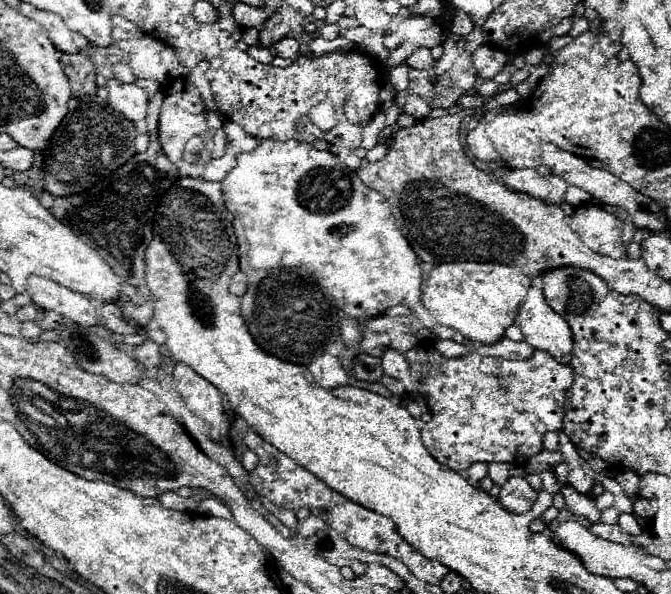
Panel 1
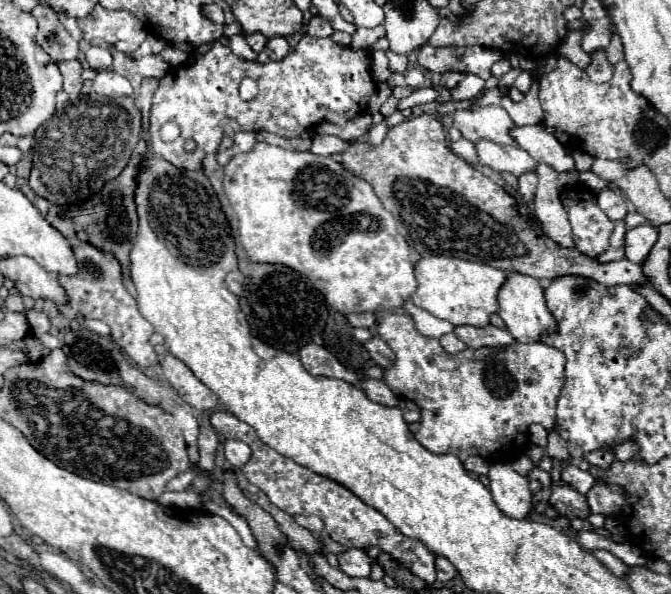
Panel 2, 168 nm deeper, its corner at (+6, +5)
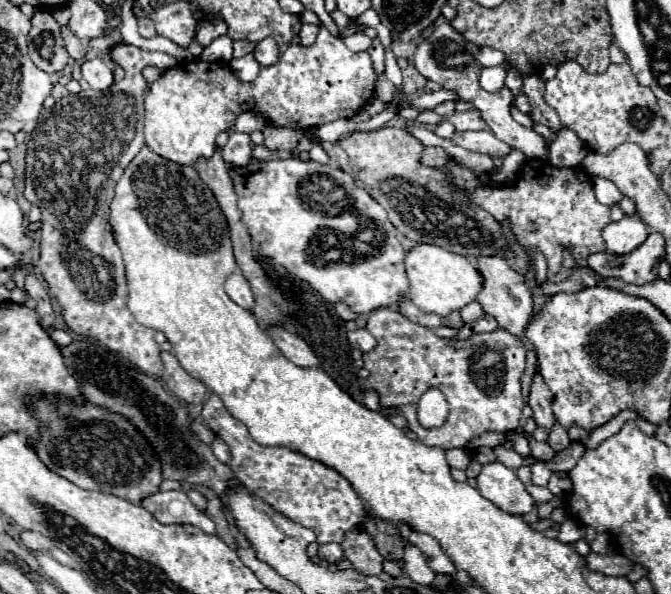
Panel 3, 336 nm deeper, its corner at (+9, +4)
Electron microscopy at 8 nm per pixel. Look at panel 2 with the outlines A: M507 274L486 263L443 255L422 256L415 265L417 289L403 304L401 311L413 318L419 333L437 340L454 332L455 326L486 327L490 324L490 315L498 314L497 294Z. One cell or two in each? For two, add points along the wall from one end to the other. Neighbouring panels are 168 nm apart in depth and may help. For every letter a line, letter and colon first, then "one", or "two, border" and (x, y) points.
A: two, border (410, 299), (416, 306), (450, 322), (454, 326)

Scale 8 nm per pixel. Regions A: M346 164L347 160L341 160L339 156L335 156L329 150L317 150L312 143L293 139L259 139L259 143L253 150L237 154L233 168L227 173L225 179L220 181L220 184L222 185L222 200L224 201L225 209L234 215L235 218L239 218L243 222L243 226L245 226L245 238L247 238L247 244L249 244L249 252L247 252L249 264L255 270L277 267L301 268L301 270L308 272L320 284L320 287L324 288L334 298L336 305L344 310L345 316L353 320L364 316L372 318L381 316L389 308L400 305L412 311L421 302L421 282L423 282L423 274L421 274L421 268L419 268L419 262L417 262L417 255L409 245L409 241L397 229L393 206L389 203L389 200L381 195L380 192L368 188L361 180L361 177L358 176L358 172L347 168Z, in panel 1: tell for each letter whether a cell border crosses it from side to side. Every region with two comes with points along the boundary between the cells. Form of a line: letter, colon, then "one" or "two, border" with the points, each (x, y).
A: one

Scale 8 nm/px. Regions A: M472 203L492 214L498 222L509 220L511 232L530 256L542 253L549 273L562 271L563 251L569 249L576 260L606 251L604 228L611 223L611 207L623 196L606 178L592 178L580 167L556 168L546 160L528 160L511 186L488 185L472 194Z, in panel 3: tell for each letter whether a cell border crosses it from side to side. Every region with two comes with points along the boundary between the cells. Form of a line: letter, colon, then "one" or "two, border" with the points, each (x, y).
A: two, border (593, 179), (593, 194), (601, 203), (610, 207)

